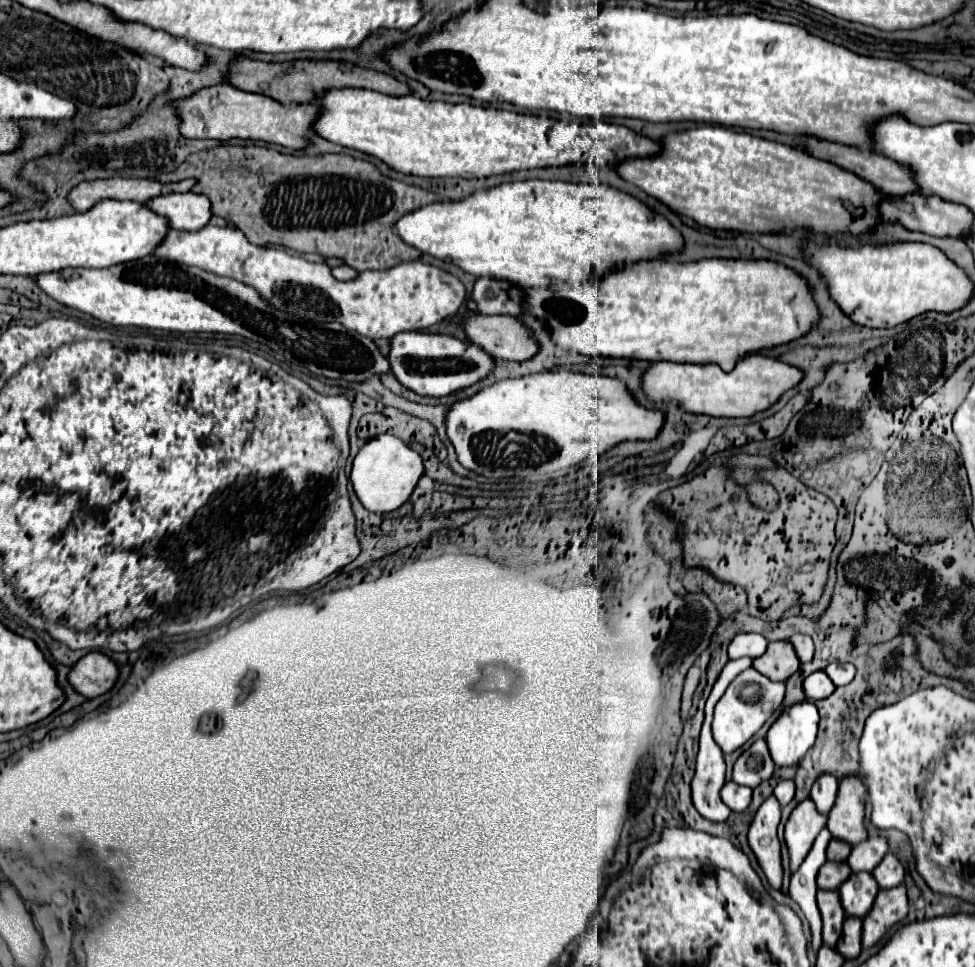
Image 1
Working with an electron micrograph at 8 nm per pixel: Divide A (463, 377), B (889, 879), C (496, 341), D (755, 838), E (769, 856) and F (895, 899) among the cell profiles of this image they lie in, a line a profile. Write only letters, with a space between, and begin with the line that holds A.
A
B
C
D E
F

